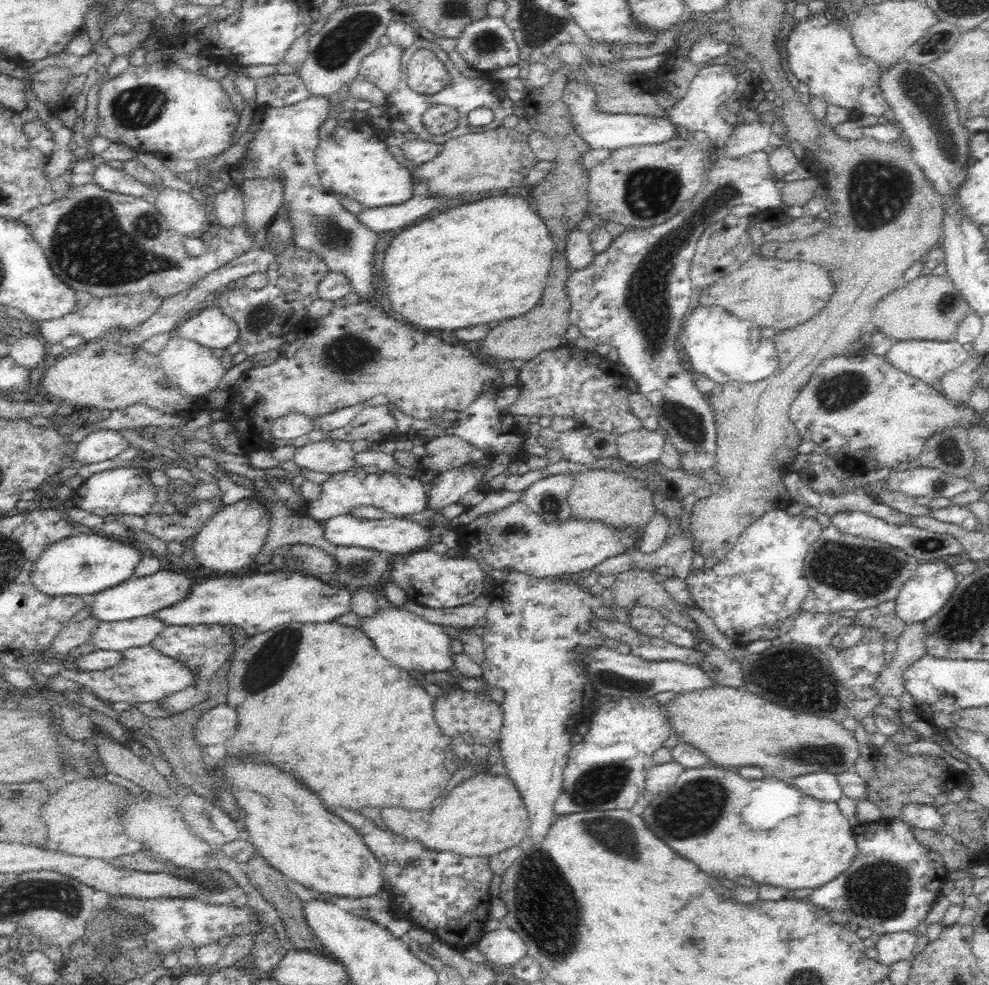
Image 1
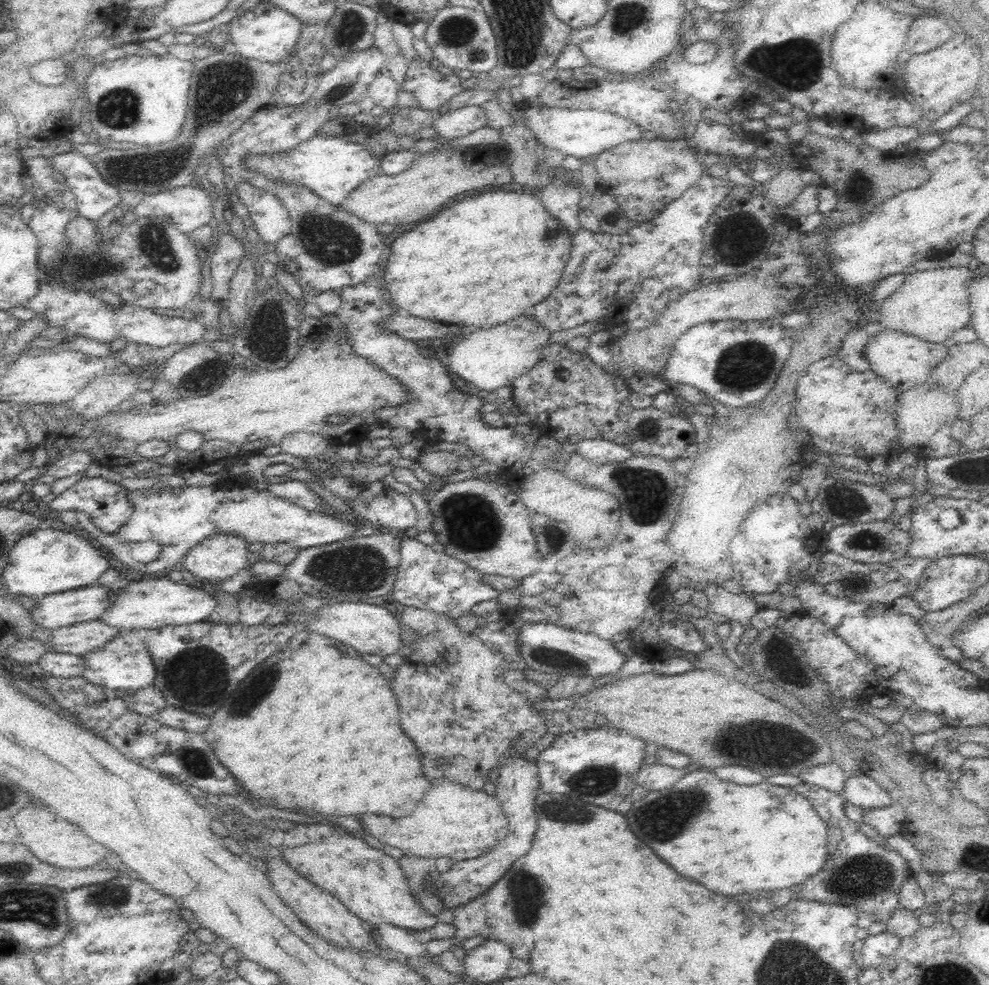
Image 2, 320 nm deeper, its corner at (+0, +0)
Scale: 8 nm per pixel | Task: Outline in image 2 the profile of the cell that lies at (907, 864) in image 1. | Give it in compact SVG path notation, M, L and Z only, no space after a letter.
M800 783L792 790L810 800L810 804L818 812L818 816L828 824L828 828L831 830L841 828L843 833L834 852L831 852L830 858L826 860L826 866L816 876L812 876L798 892L802 892L806 900L852 905L858 909L858 912L866 914L872 912L874 922L887 922L892 913L906 902L905 885L912 880L916 871L912 854L886 848L885 843L864 827L851 821L844 812L846 800L841 792L832 792L808 783Z

